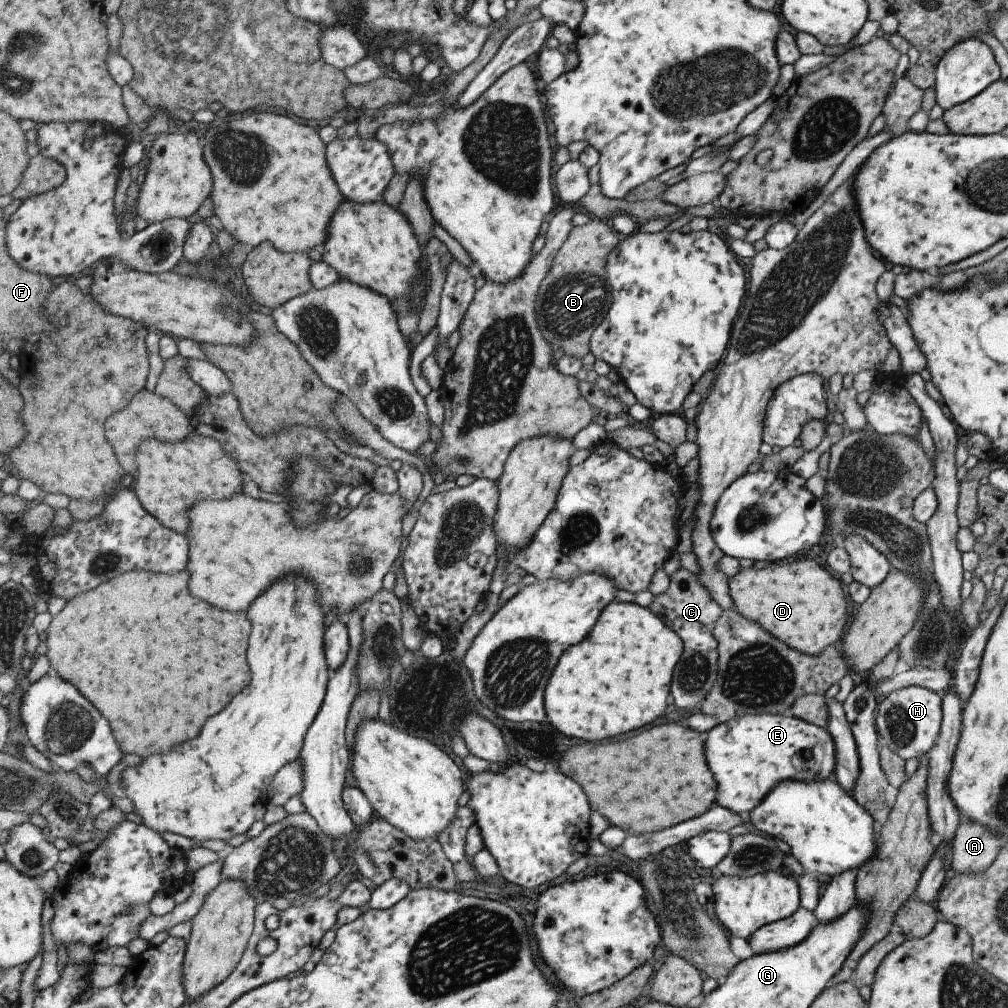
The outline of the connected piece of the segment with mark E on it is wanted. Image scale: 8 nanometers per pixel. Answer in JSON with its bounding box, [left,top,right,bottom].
[703,713,834,814]

